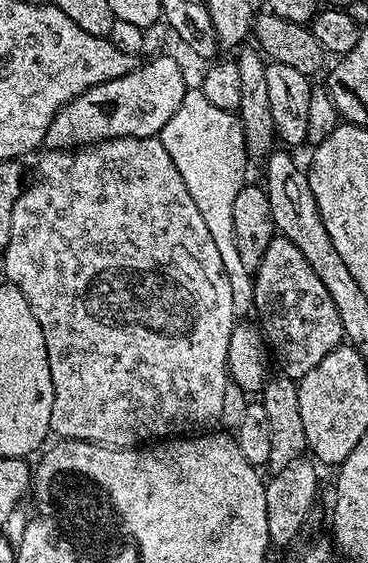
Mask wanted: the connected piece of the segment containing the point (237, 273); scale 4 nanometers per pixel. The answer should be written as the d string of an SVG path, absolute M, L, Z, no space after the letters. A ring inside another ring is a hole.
M189 89L174 116L170 116L167 124L160 129L158 137L170 154L174 168L182 176L190 192L190 200L194 200L210 232L210 240L214 240L222 268L230 280L233 307L237 311L249 309L254 278L246 264L242 264L232 224L234 196L245 185L244 169L250 165L239 117L231 110L214 108L214 104L206 100L203 89Z

